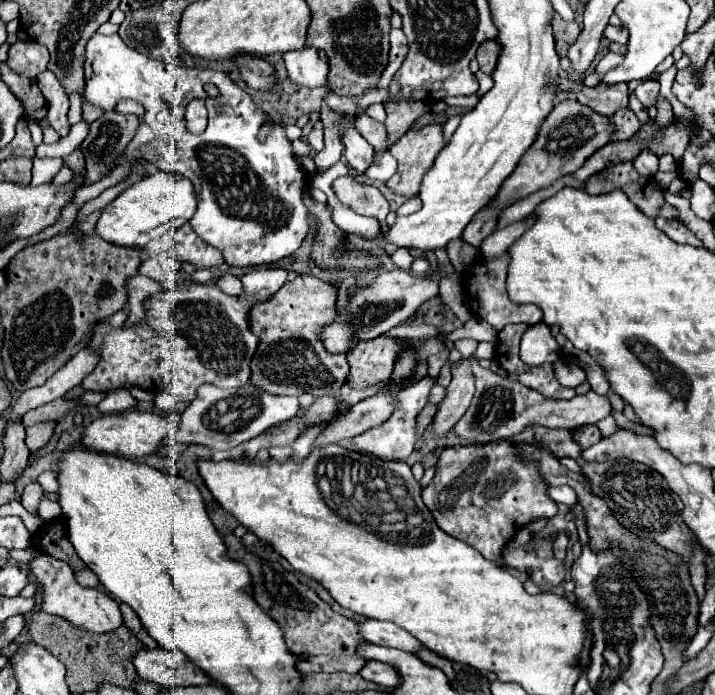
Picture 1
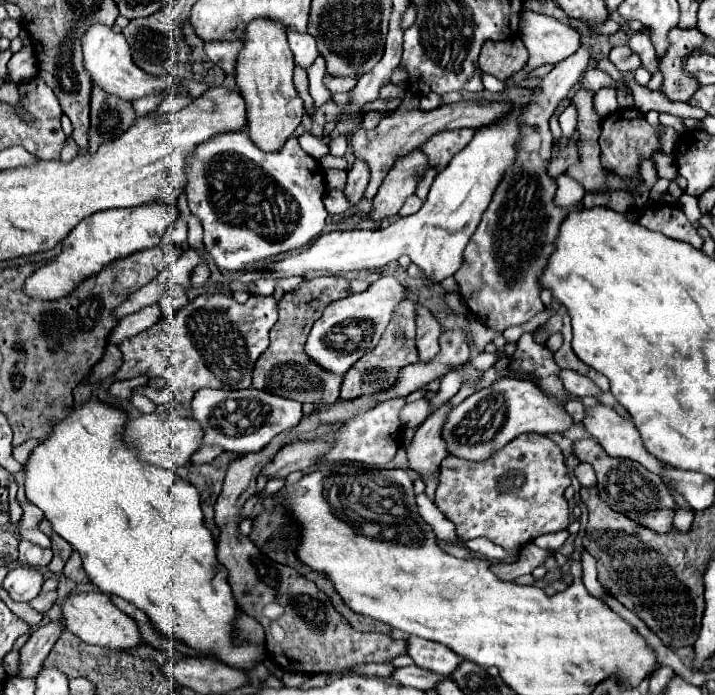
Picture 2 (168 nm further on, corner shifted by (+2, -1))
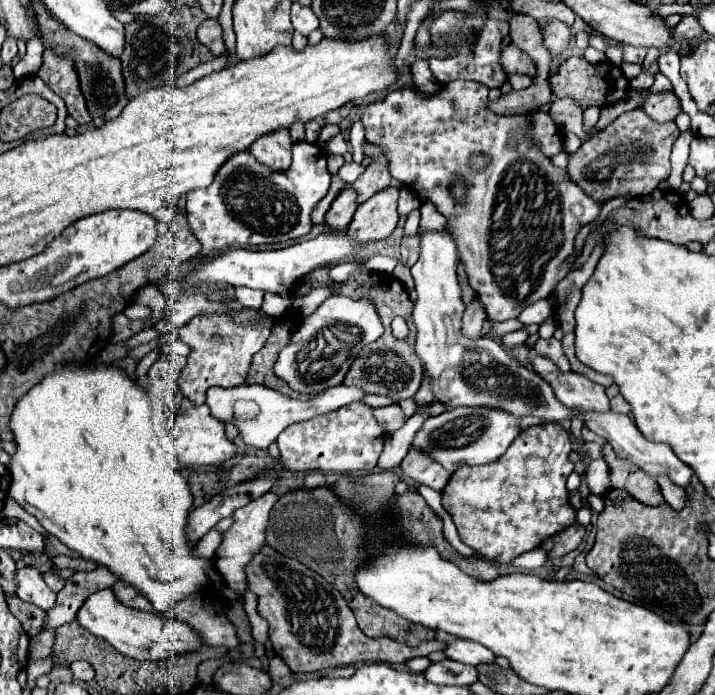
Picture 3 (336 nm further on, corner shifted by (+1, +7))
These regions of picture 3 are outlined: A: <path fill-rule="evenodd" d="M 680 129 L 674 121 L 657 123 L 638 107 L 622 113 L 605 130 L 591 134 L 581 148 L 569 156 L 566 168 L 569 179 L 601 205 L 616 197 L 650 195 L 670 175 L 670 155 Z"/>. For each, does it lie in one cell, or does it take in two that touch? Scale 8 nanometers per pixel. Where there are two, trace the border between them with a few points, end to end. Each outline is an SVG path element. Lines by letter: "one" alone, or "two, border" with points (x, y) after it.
A: one

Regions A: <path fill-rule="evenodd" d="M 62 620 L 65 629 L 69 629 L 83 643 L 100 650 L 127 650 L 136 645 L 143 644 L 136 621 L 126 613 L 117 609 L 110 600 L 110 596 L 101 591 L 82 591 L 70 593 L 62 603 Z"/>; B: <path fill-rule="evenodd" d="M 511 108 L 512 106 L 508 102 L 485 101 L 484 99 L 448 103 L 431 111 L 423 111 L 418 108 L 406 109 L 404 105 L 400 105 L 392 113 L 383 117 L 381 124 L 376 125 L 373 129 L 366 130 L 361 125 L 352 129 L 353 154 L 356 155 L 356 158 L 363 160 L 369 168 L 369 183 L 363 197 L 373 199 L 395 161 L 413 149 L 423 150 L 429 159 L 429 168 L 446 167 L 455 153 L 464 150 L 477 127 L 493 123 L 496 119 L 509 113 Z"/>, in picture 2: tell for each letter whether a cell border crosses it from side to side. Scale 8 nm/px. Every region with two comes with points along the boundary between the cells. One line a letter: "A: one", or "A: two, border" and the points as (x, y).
A: one
B: two, border (473, 130), (470, 127), (442, 130), (432, 134), (418, 147)

